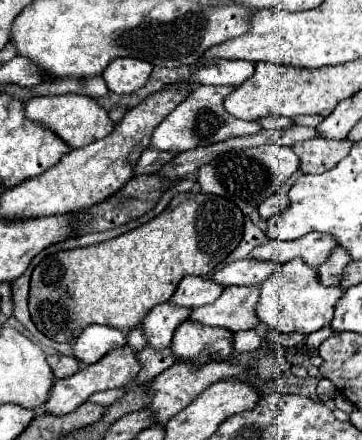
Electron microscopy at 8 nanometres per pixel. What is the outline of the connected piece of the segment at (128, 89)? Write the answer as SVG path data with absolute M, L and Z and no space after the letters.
M119 58L105 68L103 80L107 82L107 88L111 92L131 94L147 84L151 70L153 66L149 62L143 62L137 58Z

